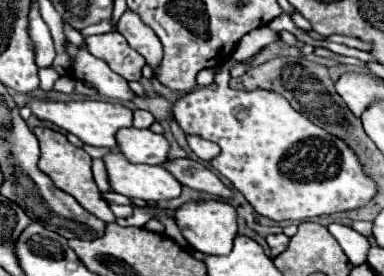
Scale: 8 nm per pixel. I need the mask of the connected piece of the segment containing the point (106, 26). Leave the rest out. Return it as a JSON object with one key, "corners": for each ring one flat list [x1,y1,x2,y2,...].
{"corners":[[102,21,102,23,91,25,80,31,81,35,86,38,90,35,94,34,103,34,110,32,112,30,112,24,111,21]]}

